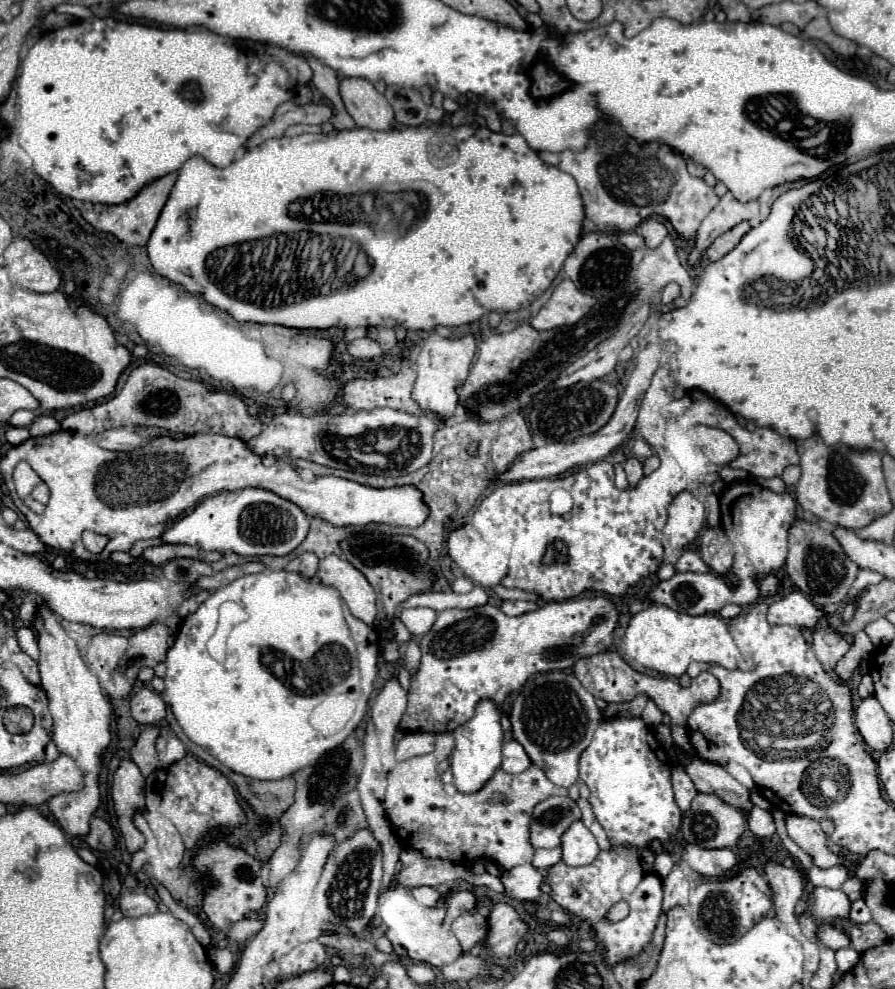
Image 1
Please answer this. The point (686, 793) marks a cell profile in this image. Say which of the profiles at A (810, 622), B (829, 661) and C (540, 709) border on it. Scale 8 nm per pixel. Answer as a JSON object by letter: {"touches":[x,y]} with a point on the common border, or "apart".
{"A":"apart","B":"apart","C":"apart"}

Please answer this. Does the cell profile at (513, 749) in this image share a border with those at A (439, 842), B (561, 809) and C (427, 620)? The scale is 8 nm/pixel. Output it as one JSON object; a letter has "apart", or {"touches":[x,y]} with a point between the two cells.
{"A":{"touches":[516,773]},"B":"apart","C":"apart"}

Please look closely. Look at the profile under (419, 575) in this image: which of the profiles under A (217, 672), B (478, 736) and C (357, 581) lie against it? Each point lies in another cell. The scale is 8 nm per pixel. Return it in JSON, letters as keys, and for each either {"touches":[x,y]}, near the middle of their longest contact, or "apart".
{"A":{"touches":[380,646]},"B":"apart","C":{"touches":[368,583]}}

